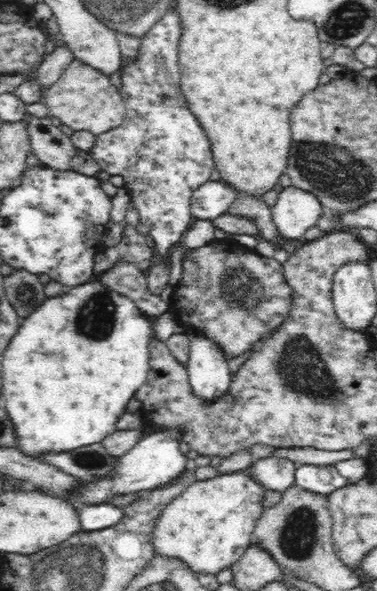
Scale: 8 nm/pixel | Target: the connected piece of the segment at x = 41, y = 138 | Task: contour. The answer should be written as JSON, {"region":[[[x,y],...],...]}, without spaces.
{"region":[[[49,117],[27,118],[30,145],[32,152],[40,159],[40,165],[60,171],[80,172],[92,177],[103,171],[91,152],[74,147],[69,136],[58,125],[54,125]]]}

